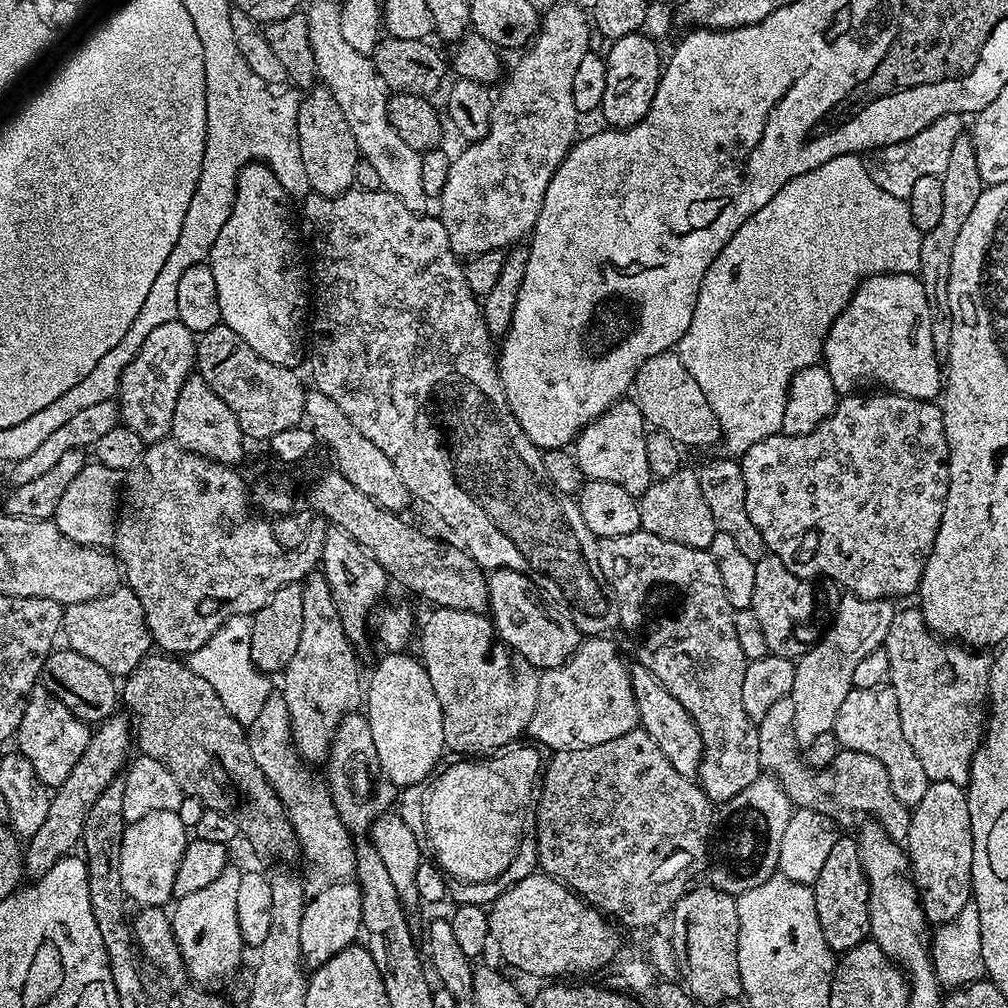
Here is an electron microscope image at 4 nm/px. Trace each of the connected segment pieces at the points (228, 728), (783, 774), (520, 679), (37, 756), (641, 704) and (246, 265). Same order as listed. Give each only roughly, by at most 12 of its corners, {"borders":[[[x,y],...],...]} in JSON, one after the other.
{"borders":[[[183,659],[122,680],[139,751],[272,862],[300,844],[245,725]],[[791,696],[758,722],[761,765],[796,808],[907,841],[912,813],[878,758],[812,768]],[[433,607],[419,659],[444,747],[504,750],[540,680],[483,612]],[[33,688],[15,747],[50,790],[66,782],[93,729]],[[633,663],[639,723],[682,774],[697,775],[704,738],[644,664]],[[248,164],[210,257],[221,321],[290,369],[310,312],[293,197]]]}

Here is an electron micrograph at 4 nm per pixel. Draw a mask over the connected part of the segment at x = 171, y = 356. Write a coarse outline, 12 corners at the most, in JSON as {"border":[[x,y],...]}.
{"border":[[180,320],[150,332],[122,374],[123,427],[169,439],[196,366],[197,333]]}

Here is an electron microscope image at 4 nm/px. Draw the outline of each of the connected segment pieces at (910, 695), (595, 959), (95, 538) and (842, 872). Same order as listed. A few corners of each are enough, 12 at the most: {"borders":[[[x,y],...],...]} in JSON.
{"borders":[[[916,606],[884,639],[906,742],[967,785],[990,715],[989,657]],[[537,870],[490,905],[492,940],[532,976],[617,959],[617,925]],[[85,463],[58,501],[56,525],[74,542],[116,538],[121,473]],[[855,835],[834,842],[816,879],[833,952],[869,939],[868,878]]]}

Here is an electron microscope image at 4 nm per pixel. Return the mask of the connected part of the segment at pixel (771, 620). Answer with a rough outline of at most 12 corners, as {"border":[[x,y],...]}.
{"border":[[782,558],[756,561],[752,613],[773,656],[822,635],[813,585]]}

